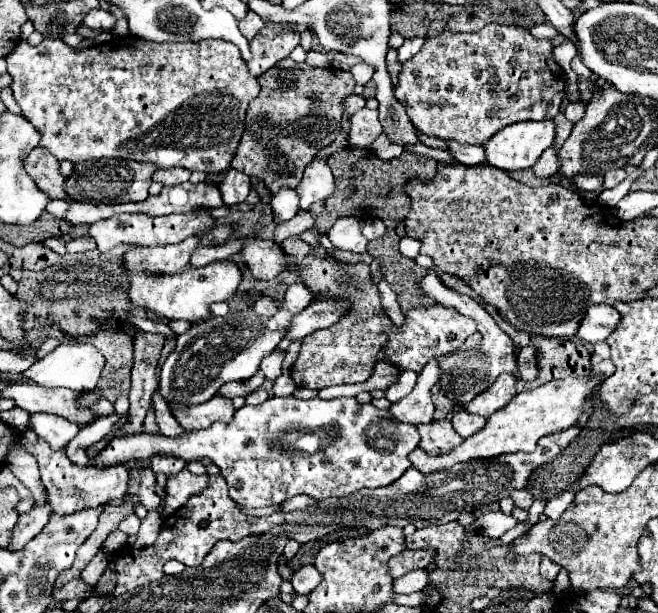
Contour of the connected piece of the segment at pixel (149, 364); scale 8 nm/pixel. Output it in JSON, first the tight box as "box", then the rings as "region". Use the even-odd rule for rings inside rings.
{"box":[112,332,164,436],"region":[[[138,332],[134,336],[134,366],[128,424],[114,430],[112,436],[132,436],[144,432],[144,418],[152,406],[152,394],[158,390],[156,366],[162,356],[164,336]]]}

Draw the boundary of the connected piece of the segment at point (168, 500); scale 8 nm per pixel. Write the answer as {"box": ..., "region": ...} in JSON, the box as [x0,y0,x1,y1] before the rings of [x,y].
{"box":[164,468,210,514],"region":[[[184,468],[176,476],[168,478],[168,482],[166,482],[166,498],[164,498],[166,514],[176,512],[180,506],[184,506],[184,502],[188,502],[188,498],[192,494],[198,494],[200,490],[208,488],[208,482],[210,482],[208,474],[198,476],[198,474],[192,474],[188,468]]]}

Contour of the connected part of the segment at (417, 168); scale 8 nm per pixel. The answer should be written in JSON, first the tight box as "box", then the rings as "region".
{"box":[314,146,438,234],"region":[[[352,146],[340,148],[326,162],[334,172],[336,190],[324,200],[322,210],[314,210],[314,218],[316,218],[314,228],[320,234],[326,234],[332,228],[332,224],[336,222],[336,218],[340,218],[340,216],[366,218],[370,210],[380,210],[382,220],[388,220],[388,218],[392,218],[396,222],[404,220],[410,210],[410,198],[404,190],[404,184],[408,182],[408,178],[428,180],[428,178],[434,178],[436,170],[438,170],[436,160],[420,156],[420,154],[404,152],[398,158],[380,160],[374,152],[352,148]]]}

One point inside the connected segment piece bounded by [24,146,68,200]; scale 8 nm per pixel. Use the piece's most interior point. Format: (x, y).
(40, 165)

